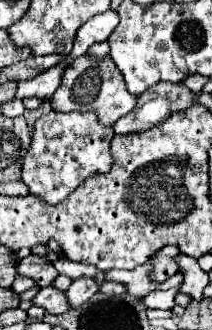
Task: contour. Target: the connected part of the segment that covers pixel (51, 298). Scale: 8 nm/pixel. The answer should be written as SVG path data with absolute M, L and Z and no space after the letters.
M54 286L42 288L40 294L34 298L34 304L46 308L50 314L62 314L62 312L68 312L72 308L68 298L64 296L64 292L54 288Z

